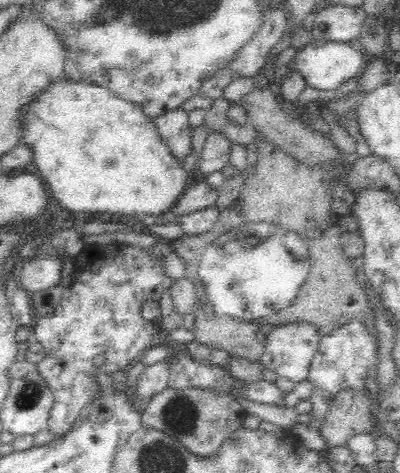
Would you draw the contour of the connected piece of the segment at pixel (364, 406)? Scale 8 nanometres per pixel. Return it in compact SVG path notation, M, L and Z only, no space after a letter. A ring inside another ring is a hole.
M346 387L336 393L336 400L325 416L317 419L316 427L326 438L328 448L345 445L349 436L374 428L370 421L372 394L368 388Z

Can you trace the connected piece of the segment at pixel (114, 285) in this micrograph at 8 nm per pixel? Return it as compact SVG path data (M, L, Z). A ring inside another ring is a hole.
M112 243L107 245L85 245L81 253L76 257L76 261L73 262L73 266L72 274L74 276L74 286L65 290L62 301L58 304L56 310L54 310L54 313L51 316L35 321L35 326L32 330L32 339L39 342L45 351L44 358L36 364L37 371L46 380L46 383L48 383L48 387L50 387L53 394L53 403L45 429L45 431L50 431L50 434L52 434L51 442L58 442L58 440L64 438L70 430L74 430L82 409L86 408L86 404L94 398L96 393L102 393L103 390L100 389L95 384L96 381L94 381L96 374L104 373L111 376L115 372L123 371L128 365L134 364L140 359L141 355L145 353L148 348L152 347L156 341L156 337L153 335L154 325L152 324L152 321L148 321L142 317L142 304L148 301L160 301L162 294L166 292L166 289L169 288L170 283L172 282L168 277L162 275L162 260L152 259L152 257L146 253L145 249L129 246L128 244Z

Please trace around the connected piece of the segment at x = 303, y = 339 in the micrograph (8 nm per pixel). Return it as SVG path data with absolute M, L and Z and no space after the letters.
M292 321L274 328L267 336L265 349L259 356L258 361L265 367L274 371L279 377L288 378L296 383L306 380L311 358L320 346L323 334L316 325L308 322Z

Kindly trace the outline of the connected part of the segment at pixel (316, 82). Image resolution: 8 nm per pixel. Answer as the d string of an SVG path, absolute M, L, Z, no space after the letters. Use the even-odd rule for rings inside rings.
M324 39L310 41L297 54L296 70L304 77L306 84L318 90L334 90L346 84L348 80L356 78L360 68L367 61L365 52L353 48L349 42L334 42Z

